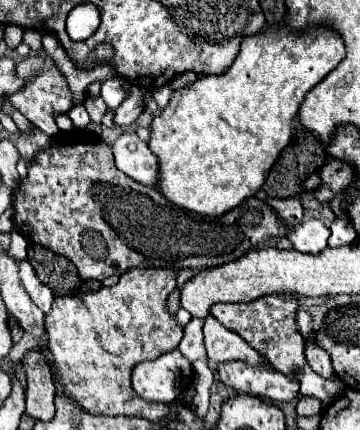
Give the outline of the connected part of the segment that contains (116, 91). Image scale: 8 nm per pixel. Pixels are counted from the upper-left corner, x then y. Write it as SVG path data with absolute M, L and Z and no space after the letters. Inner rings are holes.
M117 77L105 79L101 83L101 97L109 105L109 109L117 109L123 103L123 99L125 99L125 91L123 91L121 79L117 79Z

